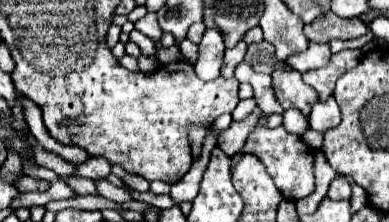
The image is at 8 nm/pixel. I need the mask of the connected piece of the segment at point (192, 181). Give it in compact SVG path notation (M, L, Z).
M208 128L208 134L206 134L206 140L204 140L204 148L202 148L202 154L198 158L198 162L192 164L190 172L180 178L176 184L172 184L172 190L170 190L170 196L176 200L176 202L192 202L198 194L198 186L200 186L200 180L202 180L202 174L208 166L208 160L210 160L210 152L212 148L216 146L216 138L212 136L210 128Z

